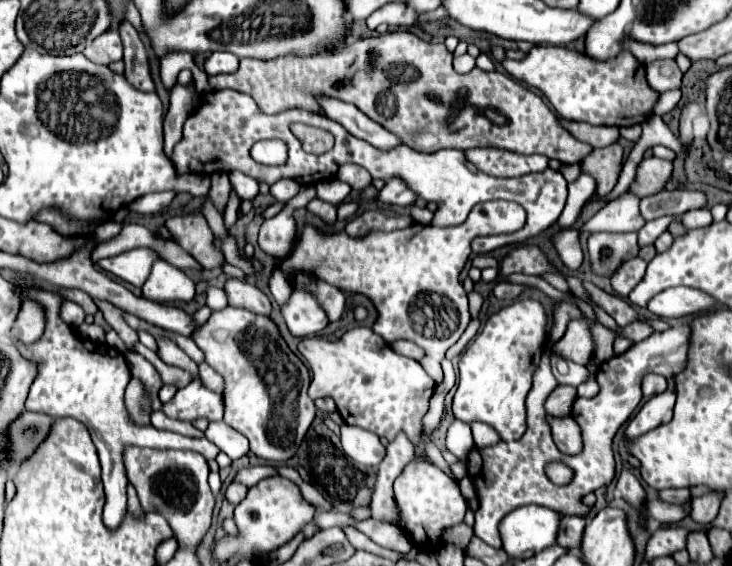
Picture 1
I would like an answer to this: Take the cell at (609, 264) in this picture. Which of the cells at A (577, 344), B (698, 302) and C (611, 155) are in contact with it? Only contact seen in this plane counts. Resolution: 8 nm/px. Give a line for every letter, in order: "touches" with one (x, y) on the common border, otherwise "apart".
A: apart
B: apart
C: apart

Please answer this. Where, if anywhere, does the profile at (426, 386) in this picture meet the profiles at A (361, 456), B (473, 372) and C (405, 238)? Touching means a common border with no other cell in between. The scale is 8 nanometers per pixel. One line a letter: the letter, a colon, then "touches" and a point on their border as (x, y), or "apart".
A: touches (362, 428)
B: apart
C: touches (427, 372)

